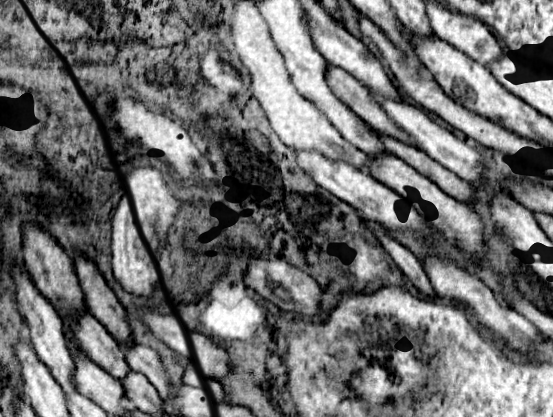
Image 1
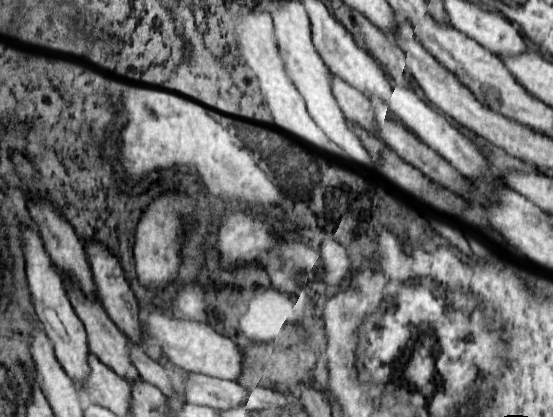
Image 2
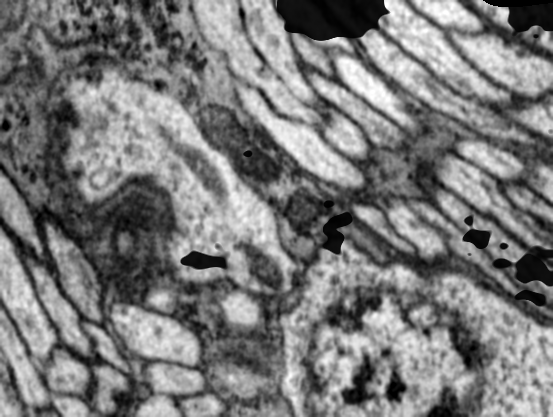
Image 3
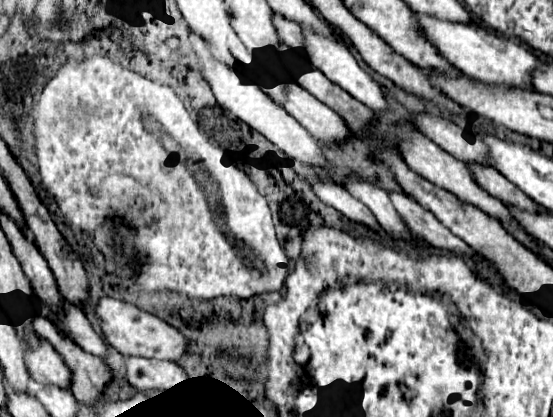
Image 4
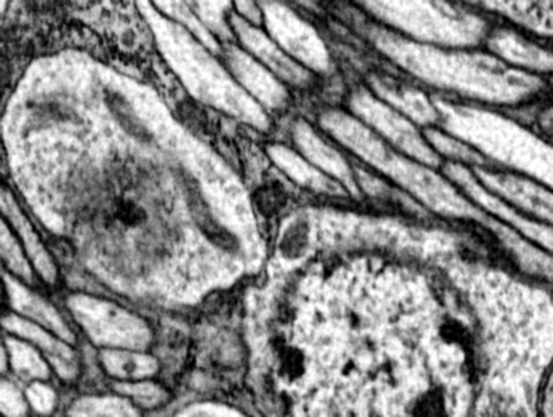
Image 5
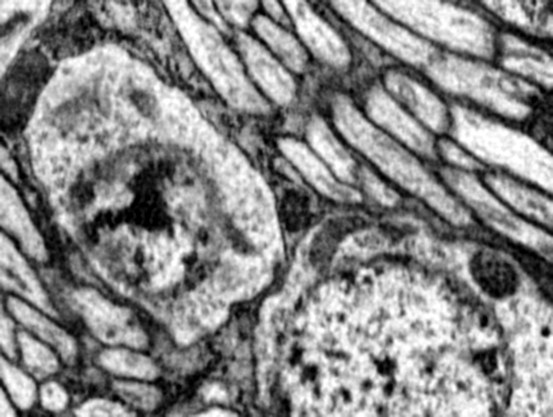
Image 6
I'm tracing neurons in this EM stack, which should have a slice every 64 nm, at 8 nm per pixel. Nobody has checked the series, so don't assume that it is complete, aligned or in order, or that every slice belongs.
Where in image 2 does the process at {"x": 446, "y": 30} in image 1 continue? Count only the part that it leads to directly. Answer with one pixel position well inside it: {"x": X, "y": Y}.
{"x": 499, "y": 36}

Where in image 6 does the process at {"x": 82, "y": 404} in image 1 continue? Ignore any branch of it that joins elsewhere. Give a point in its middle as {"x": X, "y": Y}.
{"x": 54, "y": 398}

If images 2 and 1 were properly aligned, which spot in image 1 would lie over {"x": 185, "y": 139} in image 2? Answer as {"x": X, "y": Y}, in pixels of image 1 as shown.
{"x": 148, "y": 135}

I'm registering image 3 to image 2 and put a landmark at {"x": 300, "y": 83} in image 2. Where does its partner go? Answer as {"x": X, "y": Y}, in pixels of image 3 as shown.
{"x": 275, "y": 56}

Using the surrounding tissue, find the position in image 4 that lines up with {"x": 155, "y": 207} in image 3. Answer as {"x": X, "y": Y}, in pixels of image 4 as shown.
{"x": 149, "y": 206}

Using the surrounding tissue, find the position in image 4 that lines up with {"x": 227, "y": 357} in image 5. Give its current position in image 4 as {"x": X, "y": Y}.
{"x": 239, "y": 368}

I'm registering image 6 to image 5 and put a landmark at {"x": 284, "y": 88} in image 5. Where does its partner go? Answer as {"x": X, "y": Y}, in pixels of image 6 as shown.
{"x": 316, "y": 102}

